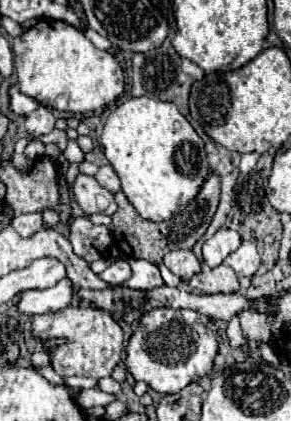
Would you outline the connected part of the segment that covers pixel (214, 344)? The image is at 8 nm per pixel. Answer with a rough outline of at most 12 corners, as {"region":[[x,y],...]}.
{"region":[[154,309],[126,369],[160,395],[212,373],[220,335],[192,309]]}

